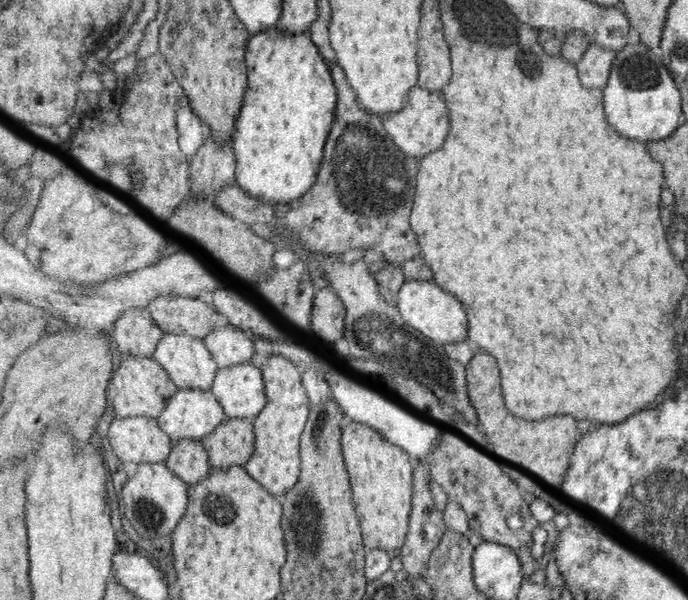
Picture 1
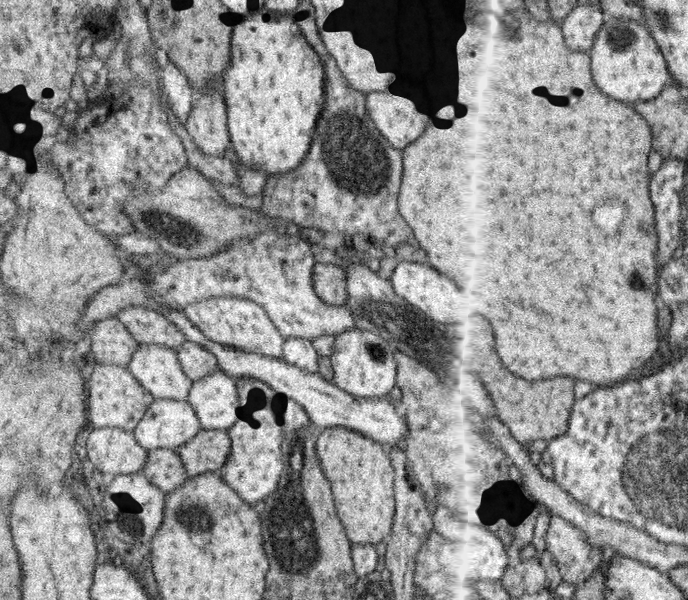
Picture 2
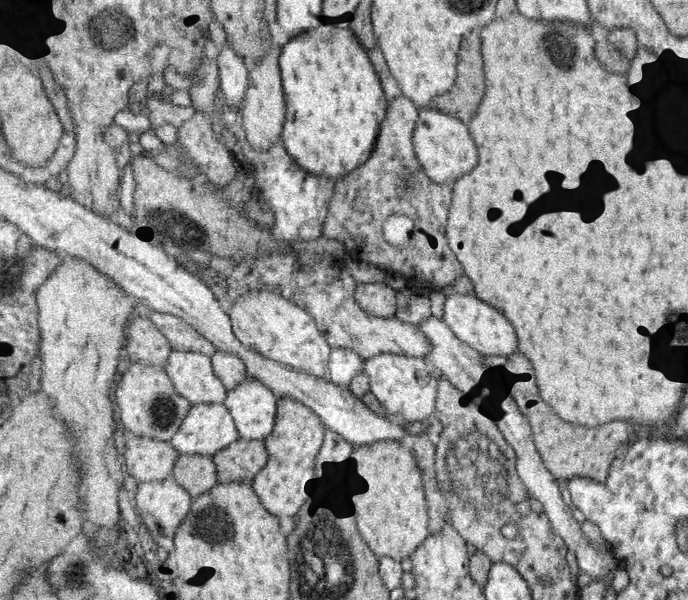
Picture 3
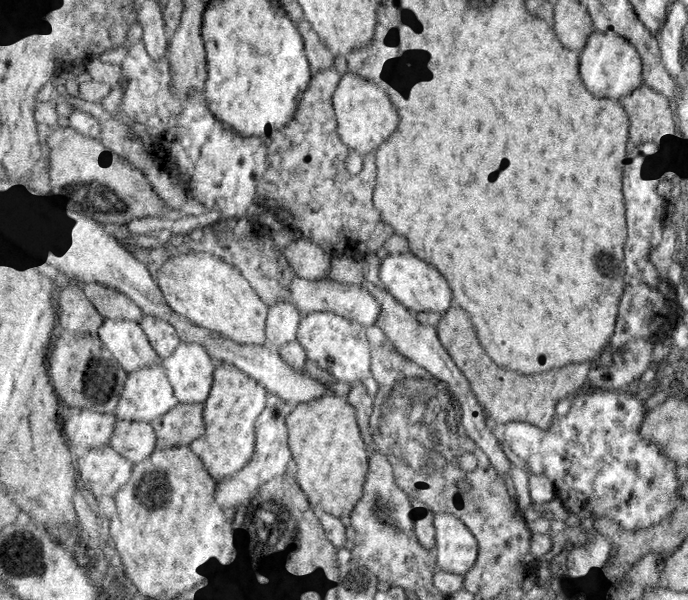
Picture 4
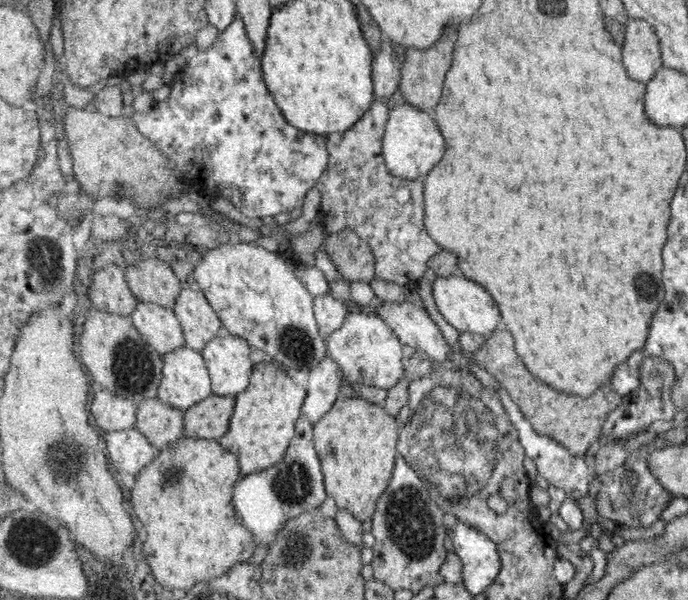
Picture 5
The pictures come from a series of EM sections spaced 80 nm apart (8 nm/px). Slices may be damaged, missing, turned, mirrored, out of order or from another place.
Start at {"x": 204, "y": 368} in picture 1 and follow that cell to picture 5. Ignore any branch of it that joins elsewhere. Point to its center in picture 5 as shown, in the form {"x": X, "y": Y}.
{"x": 160, "y": 326}

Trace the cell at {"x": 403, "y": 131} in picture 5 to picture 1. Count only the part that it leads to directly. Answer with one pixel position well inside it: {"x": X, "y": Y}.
{"x": 421, "y": 128}

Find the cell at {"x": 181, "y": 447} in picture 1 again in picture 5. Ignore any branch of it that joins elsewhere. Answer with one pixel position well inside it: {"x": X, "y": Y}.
{"x": 163, "y": 425}

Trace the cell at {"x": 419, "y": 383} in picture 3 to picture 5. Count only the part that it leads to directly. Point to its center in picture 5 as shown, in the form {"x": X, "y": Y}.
{"x": 370, "y": 352}

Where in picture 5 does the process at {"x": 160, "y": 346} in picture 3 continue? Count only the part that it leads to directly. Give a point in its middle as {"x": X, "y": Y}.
{"x": 110, "y": 292}

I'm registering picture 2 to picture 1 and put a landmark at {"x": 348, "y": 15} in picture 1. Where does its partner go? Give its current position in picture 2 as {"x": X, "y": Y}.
{"x": 330, "y": 2}

